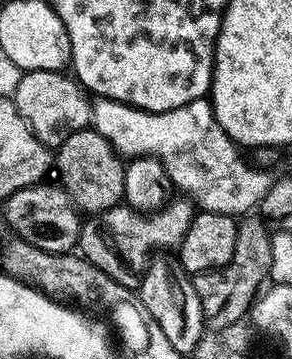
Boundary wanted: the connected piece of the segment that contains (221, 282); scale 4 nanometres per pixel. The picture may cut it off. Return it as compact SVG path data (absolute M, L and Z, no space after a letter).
M251 218L240 221L237 227L236 250L232 260L222 270L209 270L199 276L199 282L204 290L203 314L210 331L225 332L221 330L231 327L241 318L243 320L248 315L258 292L270 277L272 237L270 231L267 232L264 226L266 223L261 222L253 222Z

